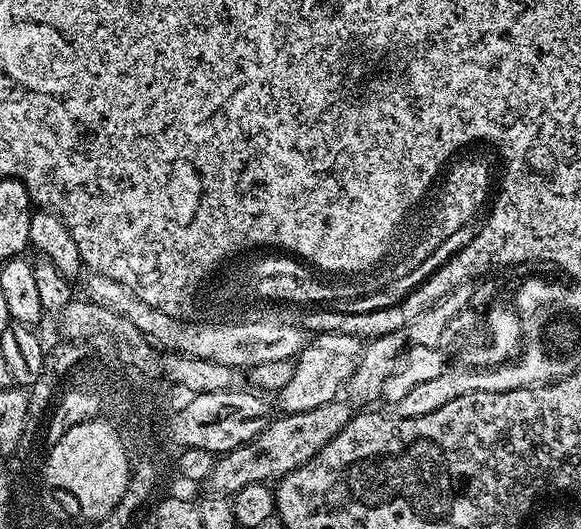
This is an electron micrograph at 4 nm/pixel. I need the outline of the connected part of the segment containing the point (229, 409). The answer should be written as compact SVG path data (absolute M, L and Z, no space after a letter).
M234 387L225 392L196 394L193 402L172 415L167 425L170 435L181 447L202 448L214 455L229 453L235 447L255 439L269 426L271 414L264 396L248 392L244 393L241 387Z

